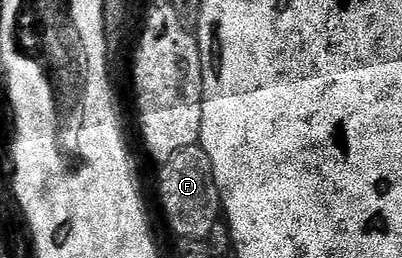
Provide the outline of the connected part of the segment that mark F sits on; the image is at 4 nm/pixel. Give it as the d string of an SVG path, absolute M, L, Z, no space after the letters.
M197 143L178 151L160 169L160 205L168 216L168 225L180 239L204 239L222 217L220 188L216 186L210 159Z

